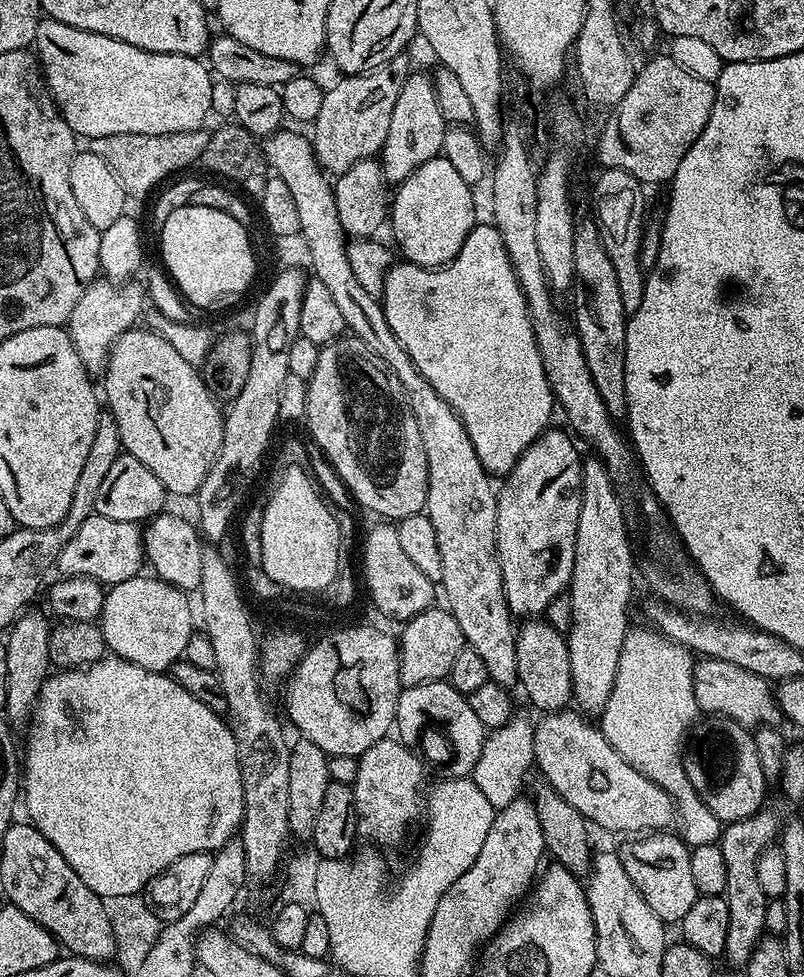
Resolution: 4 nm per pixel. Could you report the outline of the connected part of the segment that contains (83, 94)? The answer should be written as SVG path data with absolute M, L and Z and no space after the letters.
M47 18L41 19L36 31L34 52L56 107L77 137L185 132L204 128L204 119L212 112L211 88L214 76L209 65L195 56L142 50L138 46L130 46L130 42L122 42L106 34L94 34L90 30L78 30L74 26L66 26L66 22Z

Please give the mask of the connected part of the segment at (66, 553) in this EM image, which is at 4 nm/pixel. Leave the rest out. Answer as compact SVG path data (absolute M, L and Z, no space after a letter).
M94 514L86 518L86 522L78 526L78 534L74 534L70 542L66 542L55 567L60 568L61 577L88 576L105 586L126 582L139 576L146 568L141 525L134 522L118 522L114 518Z

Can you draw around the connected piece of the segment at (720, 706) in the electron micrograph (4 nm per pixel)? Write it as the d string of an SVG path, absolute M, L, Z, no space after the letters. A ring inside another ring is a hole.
M708 657L697 661L694 670L695 700L703 713L706 711L710 716L723 716L749 730L775 727L783 721L773 687L761 676L750 674L732 662Z

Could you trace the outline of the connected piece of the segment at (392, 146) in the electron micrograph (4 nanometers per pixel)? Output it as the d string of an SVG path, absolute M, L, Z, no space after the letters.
M413 71L406 78L398 98L394 101L394 111L390 117L390 130L386 142L379 150L380 169L384 172L389 185L399 186L403 180L410 178L422 162L430 162L444 151L444 129L442 106L438 106L438 94L432 85L431 75L426 71Z

